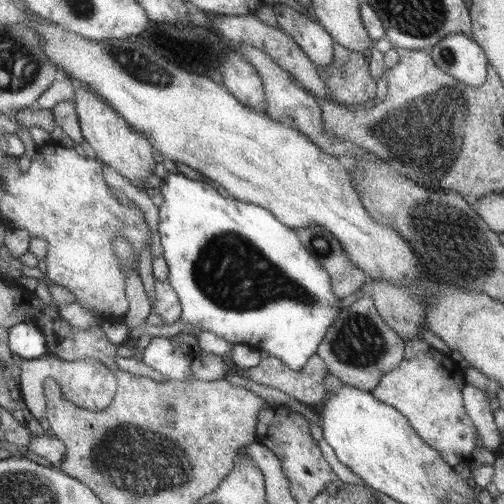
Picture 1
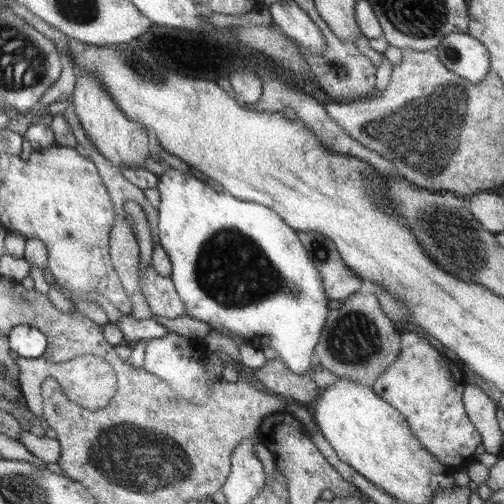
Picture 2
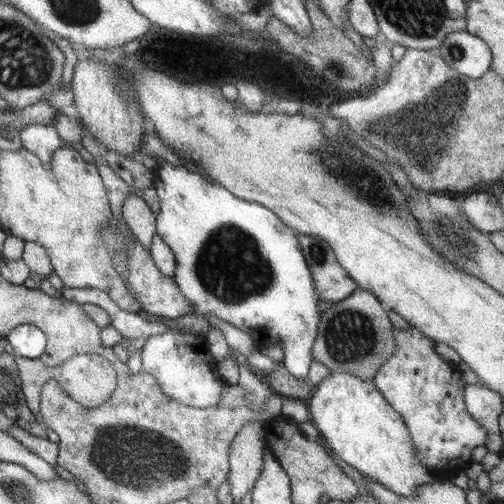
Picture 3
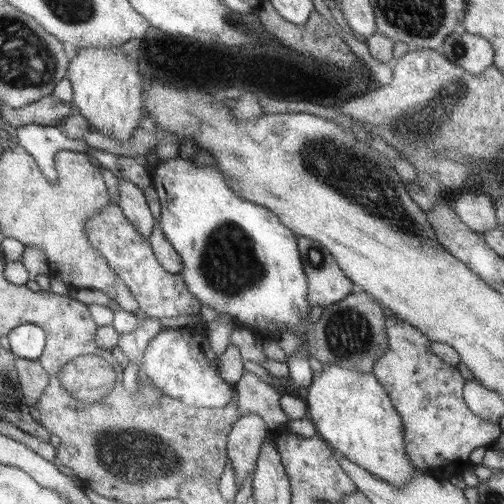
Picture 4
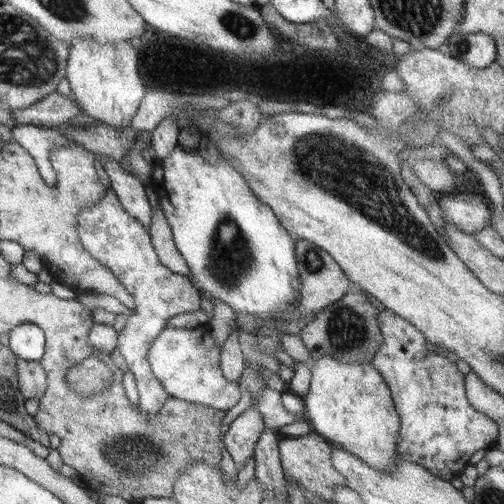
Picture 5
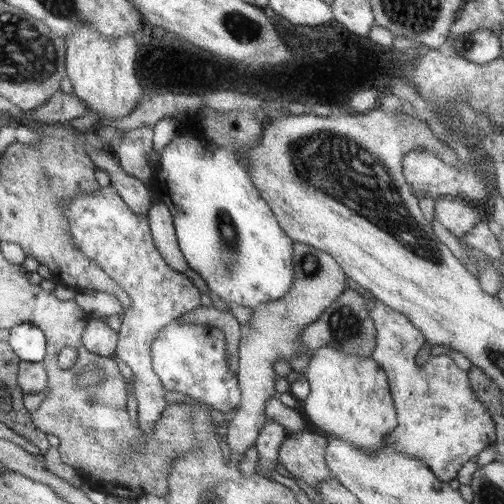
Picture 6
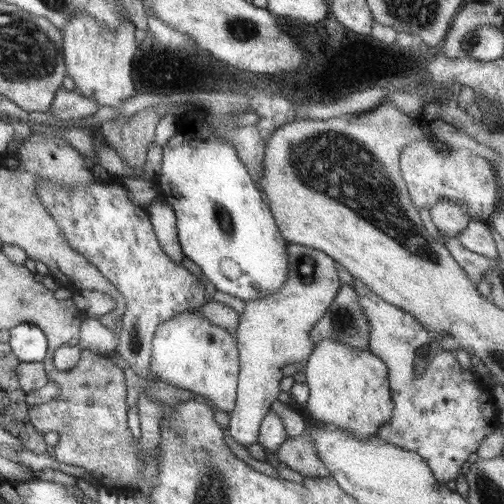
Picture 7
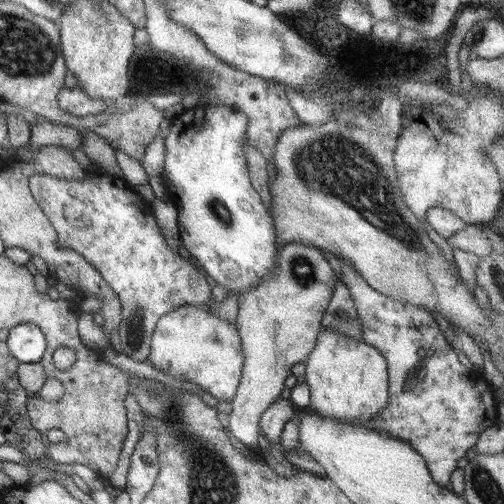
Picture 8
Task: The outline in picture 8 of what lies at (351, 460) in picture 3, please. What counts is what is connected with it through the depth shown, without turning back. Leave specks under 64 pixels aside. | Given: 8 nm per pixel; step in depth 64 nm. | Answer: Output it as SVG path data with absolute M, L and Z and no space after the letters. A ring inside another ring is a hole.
M321 328L313 352L303 362L305 384L311 392L311 408L325 418L343 422L369 422L387 406L387 360L383 354L361 338L351 338L333 328Z

